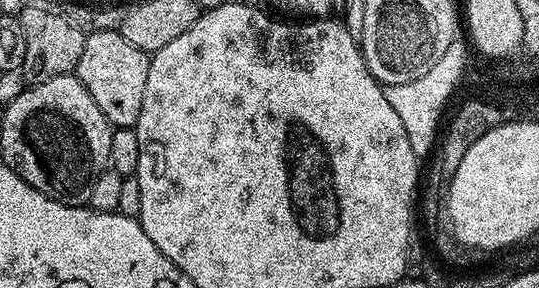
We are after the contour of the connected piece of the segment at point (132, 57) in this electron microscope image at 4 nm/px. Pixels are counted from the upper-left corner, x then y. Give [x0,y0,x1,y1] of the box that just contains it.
[74,29,152,128]

